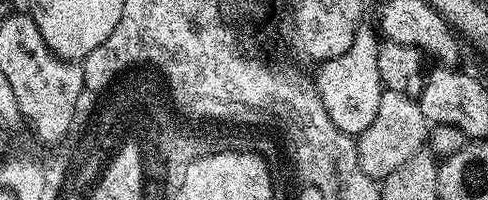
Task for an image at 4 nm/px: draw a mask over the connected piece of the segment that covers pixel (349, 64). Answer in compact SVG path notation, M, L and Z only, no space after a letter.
M361 28L355 39L341 56L318 63L316 74L313 74L315 90L325 104L325 112L333 119L333 124L341 132L358 136L373 124L375 104L377 101L377 79L375 76L375 51L379 49L380 39L374 29Z

